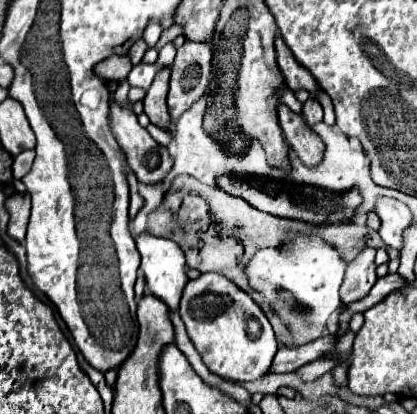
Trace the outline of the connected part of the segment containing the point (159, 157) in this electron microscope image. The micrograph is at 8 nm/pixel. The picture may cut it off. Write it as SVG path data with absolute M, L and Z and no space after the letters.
M111 100L111 114L109 114L109 126L113 130L113 136L117 138L117 144L121 146L121 150L125 152L127 156L127 164L129 168L135 172L137 180L139 182L159 182L163 180L163 176L171 170L173 166L173 160L171 160L171 154L165 146L153 142L151 134L137 122L137 114L133 112L131 108L131 102L127 102L125 106L123 104L117 104L115 100Z

